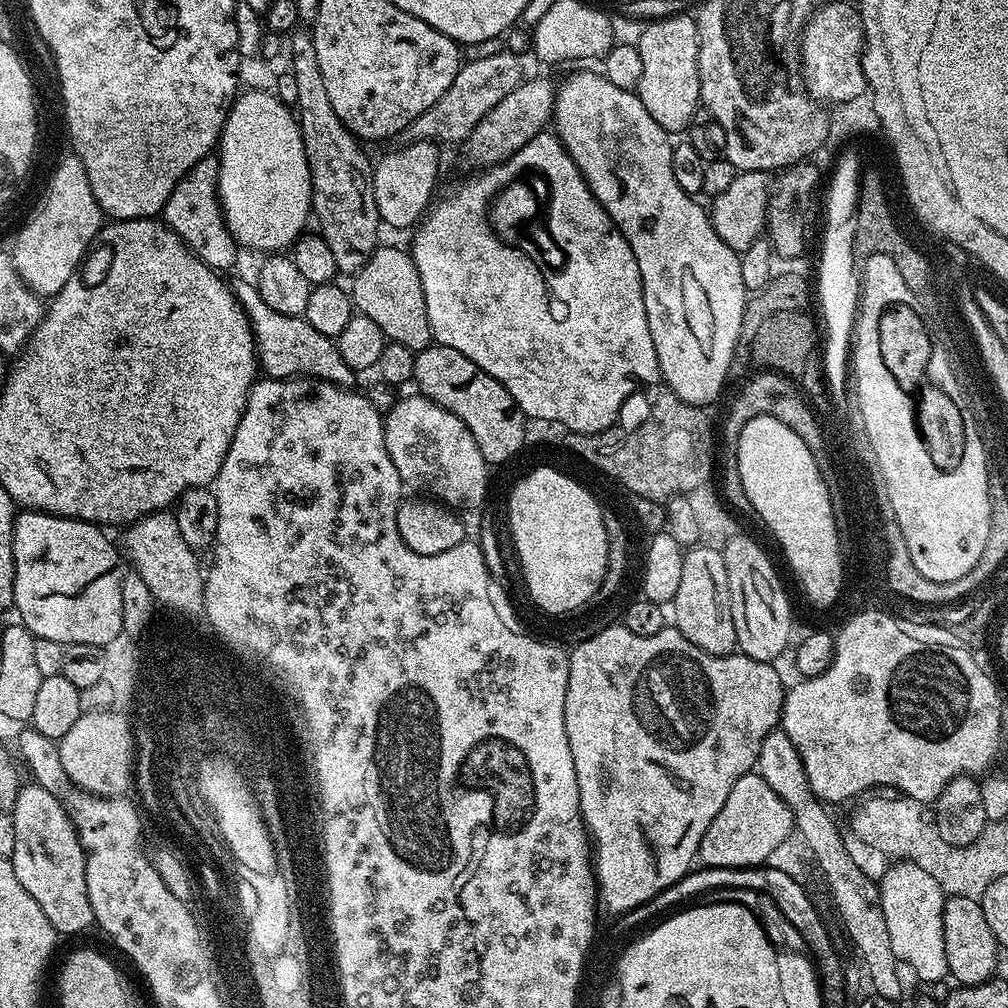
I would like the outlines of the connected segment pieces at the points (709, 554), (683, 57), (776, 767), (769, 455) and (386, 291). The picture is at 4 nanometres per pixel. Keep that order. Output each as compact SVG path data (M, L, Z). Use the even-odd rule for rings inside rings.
M698 544L684 552L681 581L673 600L676 610L674 626L687 641L711 656L728 656L737 649L737 632L734 630L729 579L723 553L716 547Z
M677 14L645 23L640 37L634 40L638 54L642 54L642 82L638 82L635 93L642 106L646 106L650 118L669 134L683 133L697 119L696 108L701 107L698 26L695 15L686 15Z
M778 726L770 730L770 734L762 738L754 772L763 778L770 790L774 790L774 794L778 794L778 798L782 798L782 802L786 802L795 831L798 836L800 832L805 846L812 851L812 856L828 883L828 892L832 895L832 904L836 907L837 914L840 915L840 924L844 927L849 942L856 947L856 952L860 955L859 963L867 979L868 976L872 979L871 991L887 1000L899 1001L905 993L898 984L898 961L890 946L890 933L886 927L886 918L882 914L880 885L866 874L862 874L862 870L858 870L858 865L850 859L850 854L846 854L845 833L840 832L824 801L813 796L812 787L808 785L808 775L802 766L802 758L783 727Z
M763 414L750 418L738 438L737 464L738 474L742 478L743 497L752 503L752 512L760 515L761 522L780 543L780 548L784 551L801 590L808 595L809 602L824 608L839 598L840 591L844 588L844 576L846 577L846 560L842 555L842 541L839 530L836 529L830 494L806 442L795 433L791 423L774 415L776 414Z
M377 247L367 262L351 277L350 295L355 311L371 318L382 330L385 341L421 352L434 343L430 318L426 318L426 294L422 294L422 278L412 261L411 251Z

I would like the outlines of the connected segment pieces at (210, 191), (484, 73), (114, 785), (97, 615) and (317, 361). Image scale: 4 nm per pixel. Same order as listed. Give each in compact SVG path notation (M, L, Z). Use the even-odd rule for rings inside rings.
M215 155L202 157L174 186L170 198L164 204L162 220L202 263L217 270L225 270L235 266L238 245L226 226L220 194L216 191L219 173L220 162Z
M492 52L469 64L468 61L461 63L454 82L450 82L450 90L446 90L446 94L442 94L430 110L426 110L406 129L407 135L412 135L409 137L413 141L431 140L440 146L459 145L478 126L478 122L482 122L482 118L486 118L486 114L490 114L490 110L494 110L506 94L510 94L510 90L520 85L525 76L526 72L520 69L519 58L512 52Z
M88 710L66 730L66 734L58 742L58 751L62 770L66 770L68 779L84 792L92 792L95 796L123 797L128 787L134 784L134 732L130 727L129 717L119 716L116 710Z
M24 510L17 515L12 535L12 553L14 554L14 608L20 611L19 623L30 629L36 638L50 638L59 644L99 644L108 646L108 643L120 636L124 631L122 622L122 586L120 577L122 568L116 565L116 548L103 536L101 529L95 524L88 524L85 520L71 520L65 516L55 516L49 512L33 512Z
M251 279L238 281L234 284L234 291L237 302L244 307L244 312L248 315L256 339L258 368L265 377L274 380L325 380L346 389L355 385L352 383L358 379L358 373L355 368L346 366L346 358L342 358L340 345L333 337L314 330L314 326L310 326L310 322L306 322L303 316L278 314L278 310L266 306L266 301L262 299L262 294L258 294Z

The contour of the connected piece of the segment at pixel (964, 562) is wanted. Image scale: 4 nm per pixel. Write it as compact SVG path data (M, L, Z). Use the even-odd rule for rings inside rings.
M875 253L862 260L862 275L860 276L860 302L856 313L854 329L854 343L850 348L852 356L852 372L856 375L856 400L860 403L858 413L867 420L868 430L871 432L872 443L876 445L876 456L885 478L886 491L890 496L890 503L894 506L895 517L901 527L905 539L906 550L910 554L910 562L914 562L914 570L922 574L922 578L930 578L930 582L954 582L954 578L962 578L962 574L970 571L970 566L978 562L982 549L986 547L986 534L990 534L990 494L987 488L987 456L980 456L980 444L976 444L976 432L972 432L972 420L968 420L968 412L964 412L964 404L952 404L947 396L931 388L928 375L934 370L934 358L931 355L932 344L928 344L924 318L915 308L914 296L906 286L905 279L898 271L892 258L885 253ZM916 456L924 456L924 468L928 466L928 482L916 482L916 472L910 472L910 460Z

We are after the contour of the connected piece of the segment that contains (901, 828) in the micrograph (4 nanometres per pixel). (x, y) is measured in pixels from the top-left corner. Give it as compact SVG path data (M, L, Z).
M864 794L852 806L851 835L862 838L862 842L874 846L890 860L906 861L921 867L932 880L938 882L945 895L980 900L986 886L992 882L990 872L986 880L986 866L978 864L980 860L976 856L976 845L972 843L971 846L958 847L943 841L936 820L928 818L926 821L920 816L921 805L909 800L907 796Z

